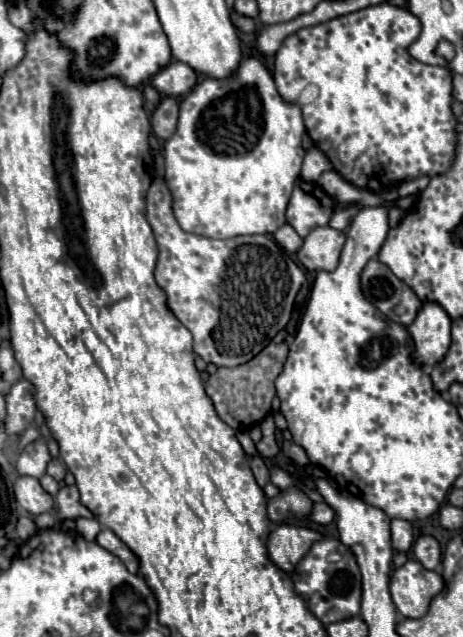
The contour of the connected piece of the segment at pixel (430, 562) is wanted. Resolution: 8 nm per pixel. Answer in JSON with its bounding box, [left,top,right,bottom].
[413,536,441,570]

